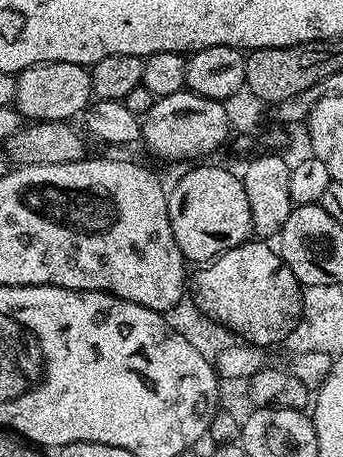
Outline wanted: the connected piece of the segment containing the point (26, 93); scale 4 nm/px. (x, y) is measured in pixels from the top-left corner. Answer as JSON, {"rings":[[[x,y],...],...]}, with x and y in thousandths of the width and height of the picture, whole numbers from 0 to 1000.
{"rings":[[[114,138],[47,164],[50,243],[73,263],[210,265],[268,225],[268,158],[242,138]]]}

